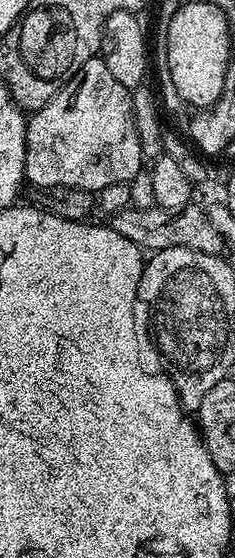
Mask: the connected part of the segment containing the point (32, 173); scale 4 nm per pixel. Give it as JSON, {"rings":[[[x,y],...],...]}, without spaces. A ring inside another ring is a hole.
{"rings":[[[101,58],[84,62],[80,71],[63,84],[43,108],[37,109],[26,121],[26,175],[38,188],[80,188],[83,193],[101,193],[113,184],[130,184],[142,168],[144,155],[140,138],[134,128],[131,112],[131,89],[116,82],[115,76]]]}

